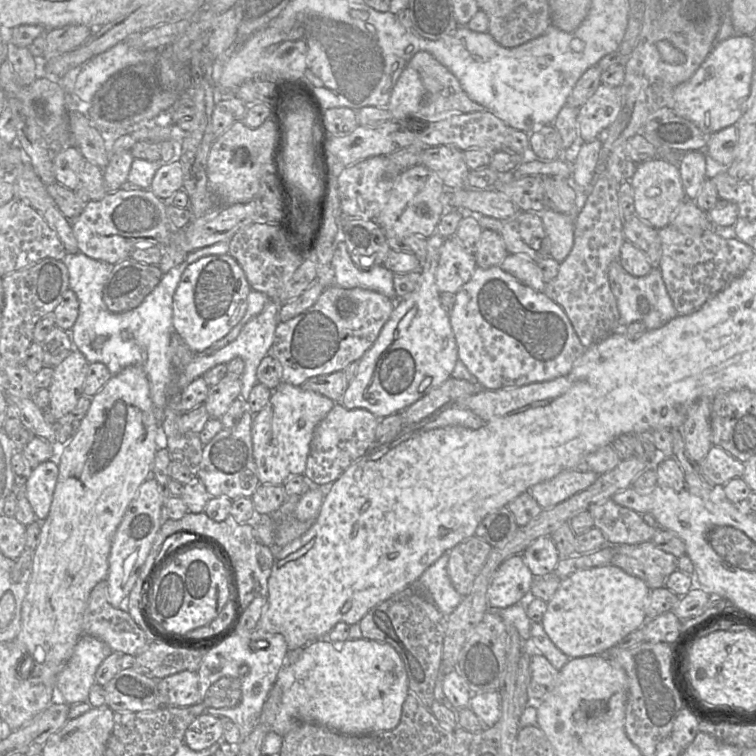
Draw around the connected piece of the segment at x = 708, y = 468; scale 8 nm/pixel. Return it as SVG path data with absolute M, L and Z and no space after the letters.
M714 444L707 456L698 463L706 480L721 486L733 478L742 477L745 470L745 463Z

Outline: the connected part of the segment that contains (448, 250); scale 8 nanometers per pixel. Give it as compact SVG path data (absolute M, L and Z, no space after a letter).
M456 237L444 239L436 270L436 283L440 293L456 294L477 268L475 254L466 251Z

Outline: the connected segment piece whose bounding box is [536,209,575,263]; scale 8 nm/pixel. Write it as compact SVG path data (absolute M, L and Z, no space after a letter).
M544 209L542 212L536 212L540 215L546 233L550 240L550 257L561 263L570 254L574 243L574 219L562 213L550 209Z

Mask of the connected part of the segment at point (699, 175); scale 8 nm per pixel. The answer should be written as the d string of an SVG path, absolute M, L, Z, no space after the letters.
M688 151L683 153L677 164L685 195L694 200L708 177L708 163L705 151Z

